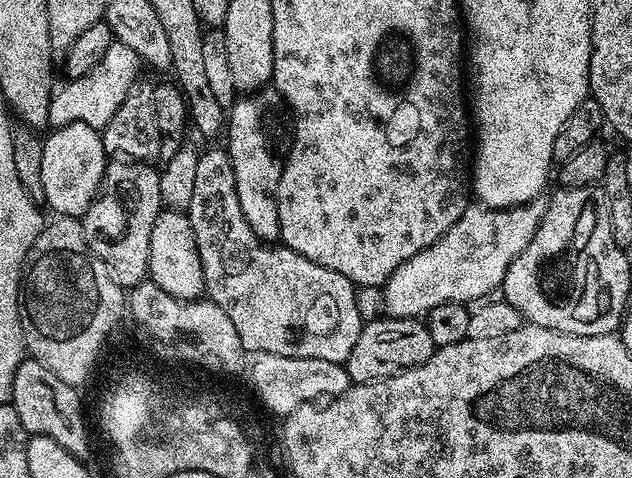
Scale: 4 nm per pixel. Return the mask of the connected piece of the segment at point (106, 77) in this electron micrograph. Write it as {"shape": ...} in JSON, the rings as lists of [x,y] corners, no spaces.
{"shape":[[[113,42],[109,50],[105,50],[105,58],[101,58],[101,62],[97,62],[97,66],[89,70],[89,74],[76,80],[67,80],[64,88],[60,92],[58,89],[52,95],[48,125],[52,129],[57,129],[69,126],[70,123],[85,123],[87,126],[102,130],[109,122],[109,118],[117,114],[121,102],[125,102],[127,95],[136,87],[135,79],[139,76],[139,68],[141,69],[139,55],[129,50],[129,46]]]}

